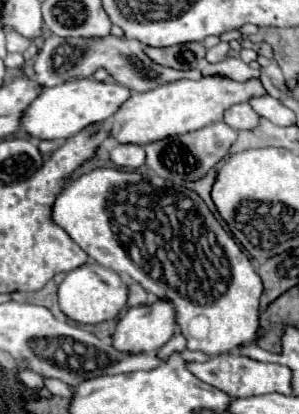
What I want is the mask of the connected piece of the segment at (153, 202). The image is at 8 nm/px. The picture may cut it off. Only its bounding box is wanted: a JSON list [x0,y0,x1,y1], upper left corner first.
[51,168,263,356]

